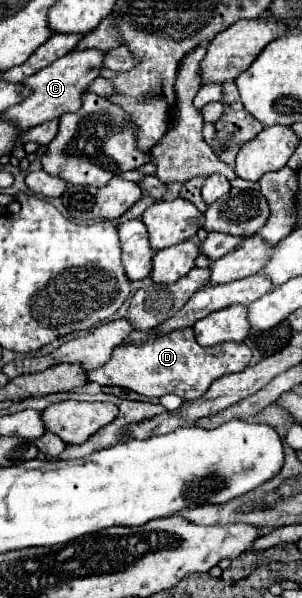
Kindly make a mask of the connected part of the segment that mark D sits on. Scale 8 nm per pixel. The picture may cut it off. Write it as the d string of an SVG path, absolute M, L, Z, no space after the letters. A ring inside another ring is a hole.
M193 328L171 330L167 334L153 334L143 344L121 344L111 356L111 362L89 372L89 382L99 386L119 386L133 390L141 396L161 398L165 394L177 394L183 400L201 398L213 380L223 374L241 372L249 366L251 350L243 342L225 342L217 346L199 346Z

